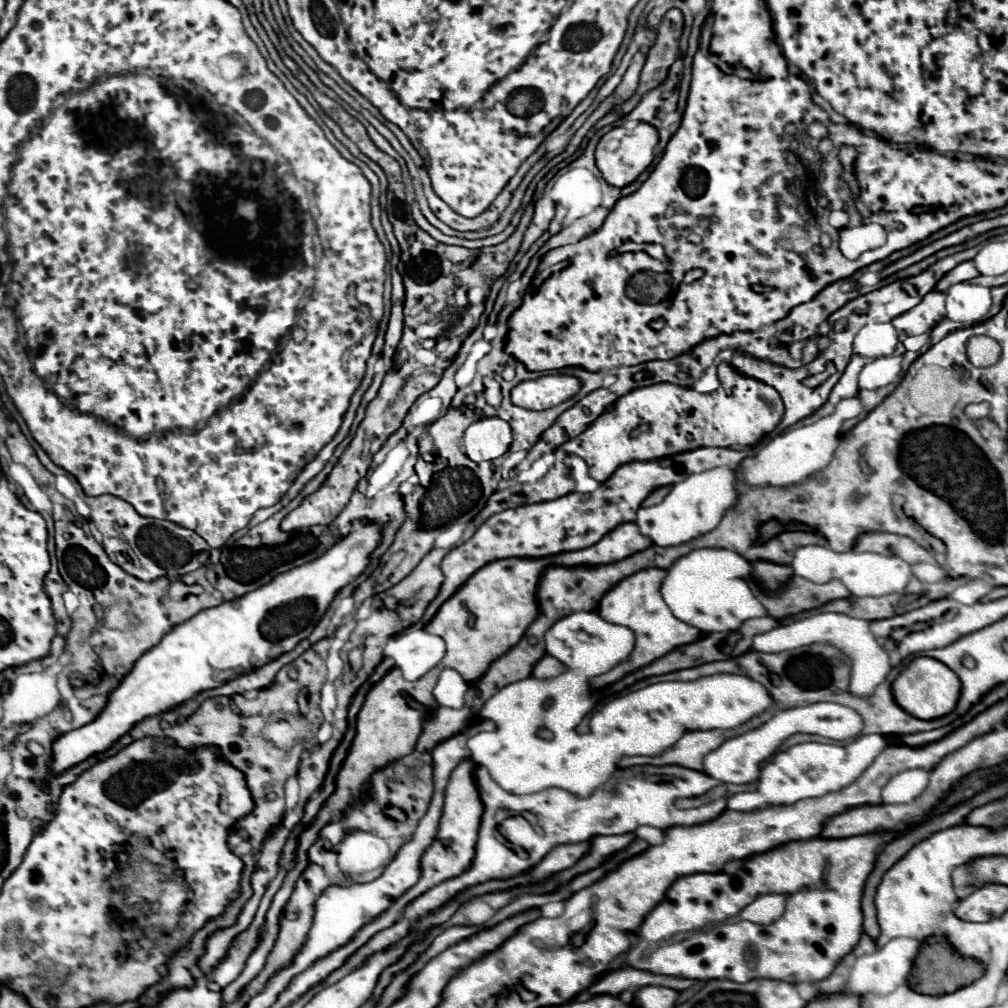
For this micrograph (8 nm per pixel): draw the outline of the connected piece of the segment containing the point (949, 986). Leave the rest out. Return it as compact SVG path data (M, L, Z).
M940 938L940 952L938 948L930 946L930 942L926 940L920 948L920 954L914 962L914 968L908 976L908 986L920 994L928 994L928 986L930 986L930 994L950 994L950 992L956 992L968 984L972 984L974 980L978 980L980 976L984 974L984 968L982 964L978 964L976 960L970 960L970 958L962 958L958 952L954 952L946 942L944 938Z

